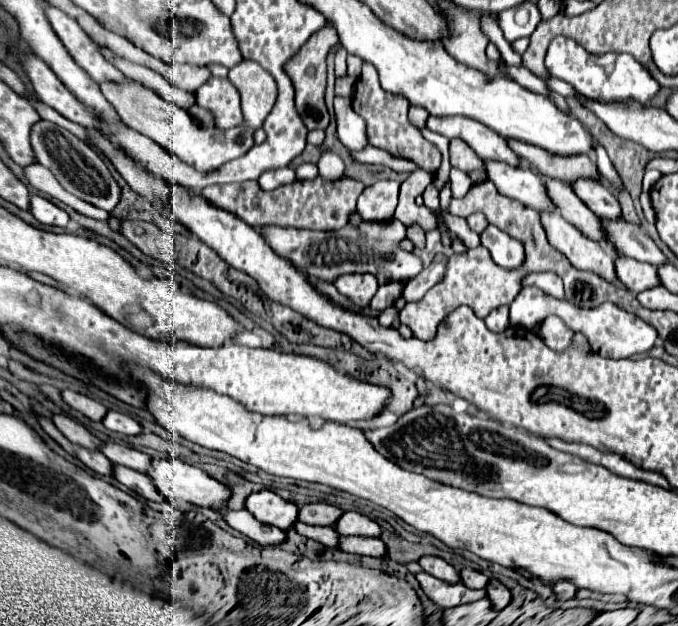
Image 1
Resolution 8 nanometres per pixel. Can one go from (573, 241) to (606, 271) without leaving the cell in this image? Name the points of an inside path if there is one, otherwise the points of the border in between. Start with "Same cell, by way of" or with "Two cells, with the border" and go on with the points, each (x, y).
Same cell, by way of (588, 258)

